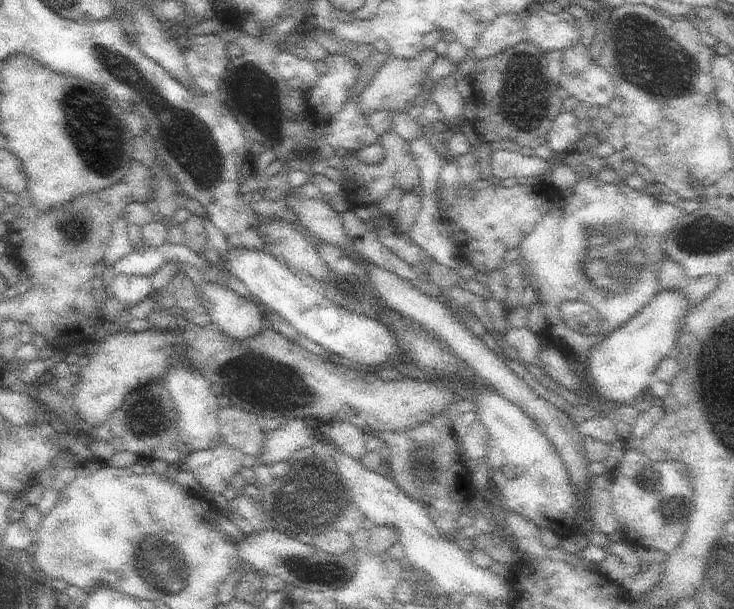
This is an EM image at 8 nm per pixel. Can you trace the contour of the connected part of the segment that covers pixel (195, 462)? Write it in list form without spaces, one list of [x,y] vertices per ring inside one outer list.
[[[221,442],[213,450],[191,452],[179,468],[191,472],[203,490],[221,494],[231,484],[231,478],[239,474],[243,462],[247,462],[247,458],[241,450]]]

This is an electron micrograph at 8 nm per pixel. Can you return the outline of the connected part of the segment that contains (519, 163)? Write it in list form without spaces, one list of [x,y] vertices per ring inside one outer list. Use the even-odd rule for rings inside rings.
[[[493,148],[491,160],[491,180],[501,182],[505,178],[521,178],[521,176],[543,176],[545,180],[551,176],[553,172],[553,162],[551,160],[543,160],[543,158],[529,158],[529,156],[521,156],[517,150],[509,152],[509,150],[499,150]]]

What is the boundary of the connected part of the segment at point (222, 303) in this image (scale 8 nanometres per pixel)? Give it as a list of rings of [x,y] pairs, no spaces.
[[[201,282],[199,300],[209,312],[211,324],[221,328],[221,332],[233,340],[253,338],[267,326],[267,320],[257,310],[255,300],[243,298],[229,288]]]

